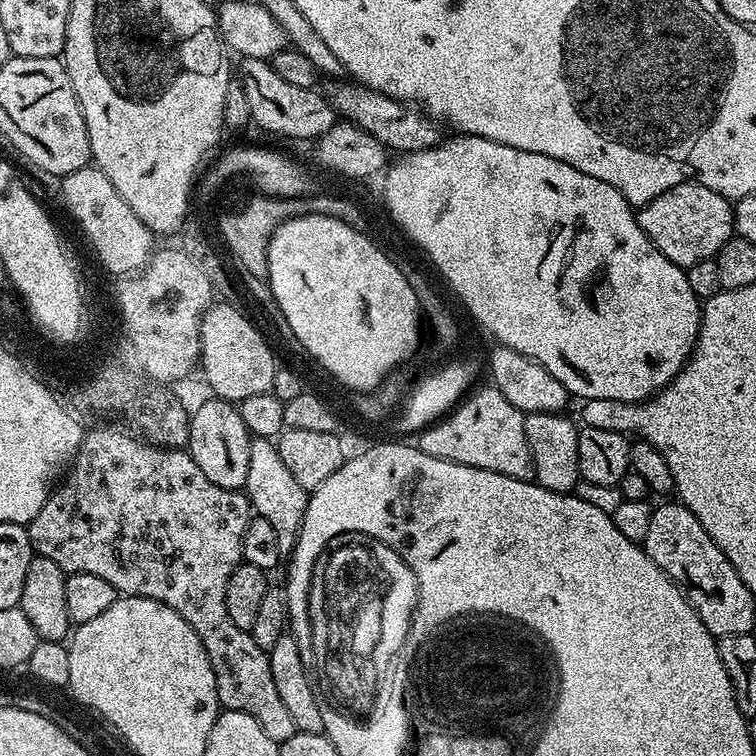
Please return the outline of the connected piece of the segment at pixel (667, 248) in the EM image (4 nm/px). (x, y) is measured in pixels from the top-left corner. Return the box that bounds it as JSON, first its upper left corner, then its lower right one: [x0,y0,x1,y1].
[638,182,733,270]

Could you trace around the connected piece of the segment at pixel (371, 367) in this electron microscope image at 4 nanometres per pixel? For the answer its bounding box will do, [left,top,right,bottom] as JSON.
[266,215,422,392]

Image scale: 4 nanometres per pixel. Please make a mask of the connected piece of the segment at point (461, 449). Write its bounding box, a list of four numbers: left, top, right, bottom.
[418,387,534,480]

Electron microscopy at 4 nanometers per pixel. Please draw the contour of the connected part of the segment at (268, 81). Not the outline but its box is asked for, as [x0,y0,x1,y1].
[238,58,338,142]

